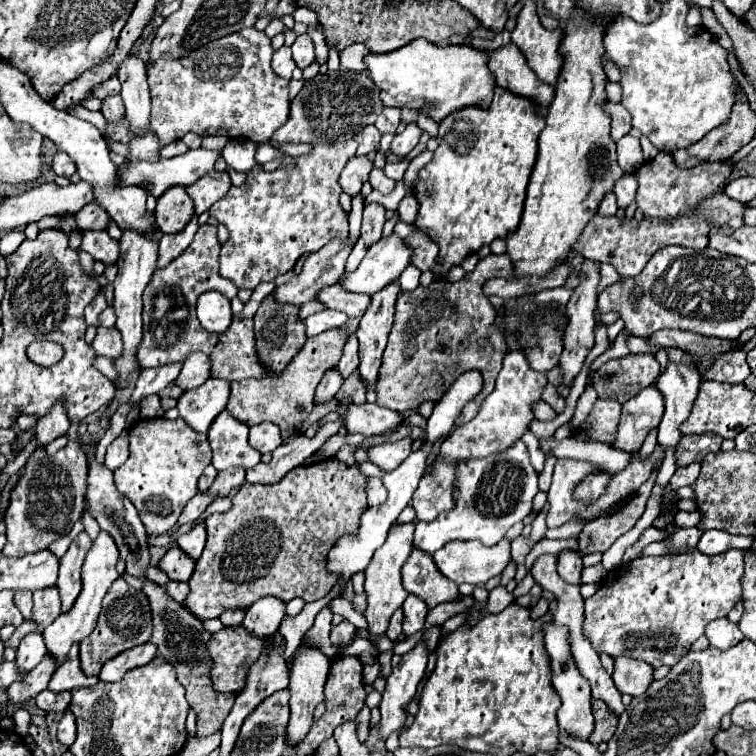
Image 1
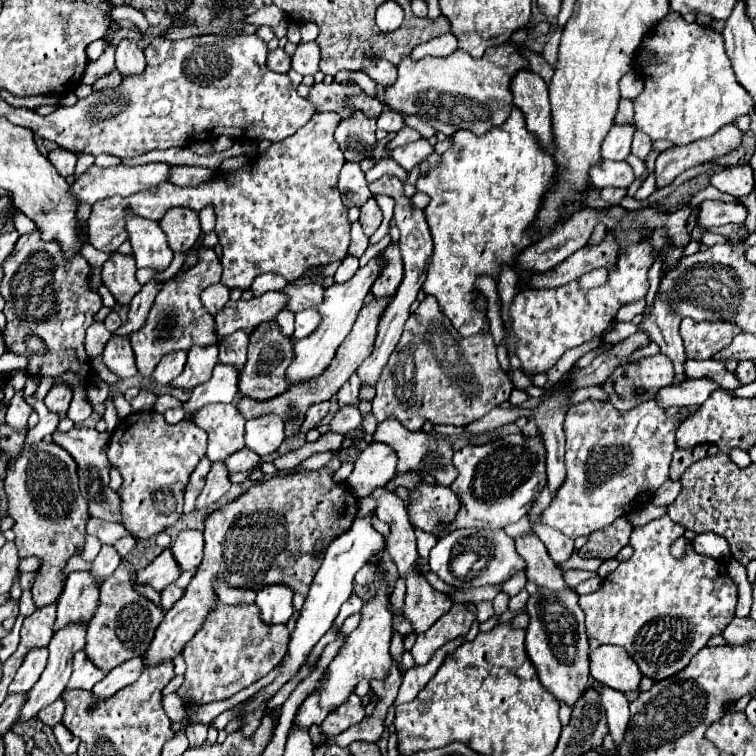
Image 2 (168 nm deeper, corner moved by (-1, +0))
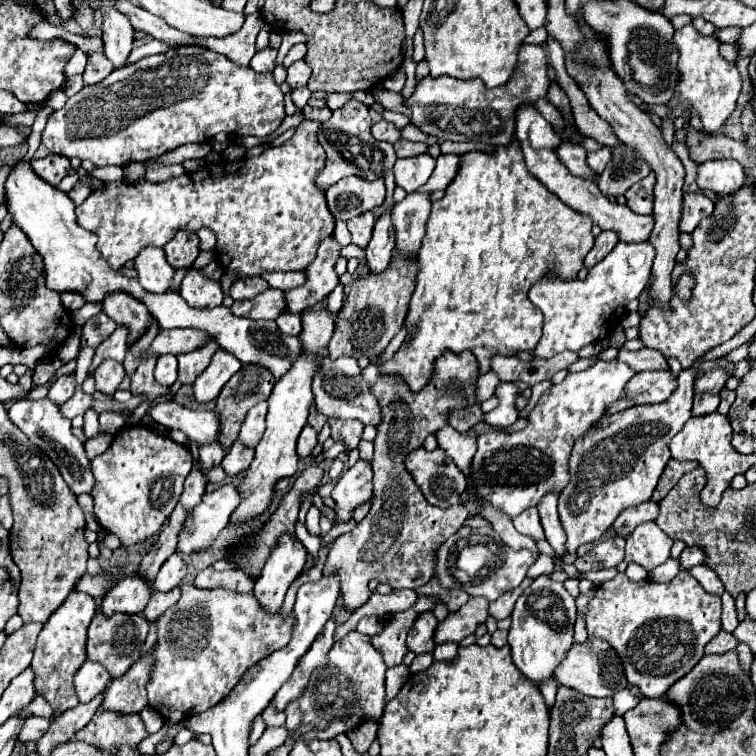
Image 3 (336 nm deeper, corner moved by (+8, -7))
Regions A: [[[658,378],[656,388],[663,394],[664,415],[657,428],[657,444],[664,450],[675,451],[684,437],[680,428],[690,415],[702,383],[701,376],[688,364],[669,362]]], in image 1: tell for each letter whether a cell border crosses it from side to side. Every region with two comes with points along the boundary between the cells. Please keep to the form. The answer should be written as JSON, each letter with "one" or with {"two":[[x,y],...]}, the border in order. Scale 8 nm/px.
{"A":"one"}

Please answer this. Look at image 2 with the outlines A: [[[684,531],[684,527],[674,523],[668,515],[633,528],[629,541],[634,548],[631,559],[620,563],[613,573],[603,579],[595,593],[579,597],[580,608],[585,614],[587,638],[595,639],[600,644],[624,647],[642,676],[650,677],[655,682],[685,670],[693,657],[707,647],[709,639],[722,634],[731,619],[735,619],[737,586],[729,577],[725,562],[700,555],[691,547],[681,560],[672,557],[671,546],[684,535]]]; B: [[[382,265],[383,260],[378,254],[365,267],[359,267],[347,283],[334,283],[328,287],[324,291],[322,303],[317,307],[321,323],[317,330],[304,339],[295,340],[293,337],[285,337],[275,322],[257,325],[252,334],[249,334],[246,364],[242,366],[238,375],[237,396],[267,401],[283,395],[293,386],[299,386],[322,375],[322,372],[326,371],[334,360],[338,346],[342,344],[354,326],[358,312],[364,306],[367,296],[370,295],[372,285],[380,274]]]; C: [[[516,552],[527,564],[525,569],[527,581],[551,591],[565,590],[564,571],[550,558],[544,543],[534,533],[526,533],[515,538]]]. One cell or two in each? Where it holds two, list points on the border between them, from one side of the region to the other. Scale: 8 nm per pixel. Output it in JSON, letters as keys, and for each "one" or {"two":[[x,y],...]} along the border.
{"A":"one","B":{"two":[[295,340],[293,342],[293,357],[285,371],[286,386],[288,388]]},"C":"one"}

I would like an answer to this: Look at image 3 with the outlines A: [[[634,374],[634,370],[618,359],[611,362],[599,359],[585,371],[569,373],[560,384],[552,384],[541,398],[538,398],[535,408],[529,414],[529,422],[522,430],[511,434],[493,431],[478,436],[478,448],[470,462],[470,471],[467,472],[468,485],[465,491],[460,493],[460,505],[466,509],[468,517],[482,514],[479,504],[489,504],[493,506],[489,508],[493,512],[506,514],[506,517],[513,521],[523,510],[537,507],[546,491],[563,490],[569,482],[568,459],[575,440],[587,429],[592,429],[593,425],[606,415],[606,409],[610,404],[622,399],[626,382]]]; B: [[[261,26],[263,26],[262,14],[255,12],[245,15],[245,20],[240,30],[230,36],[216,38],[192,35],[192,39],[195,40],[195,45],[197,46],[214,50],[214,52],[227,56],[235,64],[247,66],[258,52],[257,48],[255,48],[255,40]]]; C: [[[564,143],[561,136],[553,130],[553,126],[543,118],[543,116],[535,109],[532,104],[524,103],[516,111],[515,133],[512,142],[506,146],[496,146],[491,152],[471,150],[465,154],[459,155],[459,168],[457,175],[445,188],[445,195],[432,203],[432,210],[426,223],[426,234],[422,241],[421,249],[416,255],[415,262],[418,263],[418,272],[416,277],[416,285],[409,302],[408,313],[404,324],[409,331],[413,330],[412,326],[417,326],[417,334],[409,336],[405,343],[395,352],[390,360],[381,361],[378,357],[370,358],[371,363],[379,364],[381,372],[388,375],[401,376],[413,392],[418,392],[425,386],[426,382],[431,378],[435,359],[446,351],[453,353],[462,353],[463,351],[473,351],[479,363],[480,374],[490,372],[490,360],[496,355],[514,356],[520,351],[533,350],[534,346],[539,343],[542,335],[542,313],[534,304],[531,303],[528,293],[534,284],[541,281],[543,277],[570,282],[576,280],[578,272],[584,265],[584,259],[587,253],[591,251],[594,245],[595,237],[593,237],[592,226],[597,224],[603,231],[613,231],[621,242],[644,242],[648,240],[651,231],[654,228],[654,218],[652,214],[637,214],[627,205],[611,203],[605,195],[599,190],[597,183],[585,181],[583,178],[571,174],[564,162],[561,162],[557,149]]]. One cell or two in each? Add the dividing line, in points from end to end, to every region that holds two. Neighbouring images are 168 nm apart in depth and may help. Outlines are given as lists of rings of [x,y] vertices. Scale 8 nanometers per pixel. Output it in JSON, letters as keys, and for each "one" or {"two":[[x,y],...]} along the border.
{"A":"one","B":"one","C":{"two":[[514,137],[519,143],[525,168],[550,191],[574,210],[584,213],[593,223]]}}

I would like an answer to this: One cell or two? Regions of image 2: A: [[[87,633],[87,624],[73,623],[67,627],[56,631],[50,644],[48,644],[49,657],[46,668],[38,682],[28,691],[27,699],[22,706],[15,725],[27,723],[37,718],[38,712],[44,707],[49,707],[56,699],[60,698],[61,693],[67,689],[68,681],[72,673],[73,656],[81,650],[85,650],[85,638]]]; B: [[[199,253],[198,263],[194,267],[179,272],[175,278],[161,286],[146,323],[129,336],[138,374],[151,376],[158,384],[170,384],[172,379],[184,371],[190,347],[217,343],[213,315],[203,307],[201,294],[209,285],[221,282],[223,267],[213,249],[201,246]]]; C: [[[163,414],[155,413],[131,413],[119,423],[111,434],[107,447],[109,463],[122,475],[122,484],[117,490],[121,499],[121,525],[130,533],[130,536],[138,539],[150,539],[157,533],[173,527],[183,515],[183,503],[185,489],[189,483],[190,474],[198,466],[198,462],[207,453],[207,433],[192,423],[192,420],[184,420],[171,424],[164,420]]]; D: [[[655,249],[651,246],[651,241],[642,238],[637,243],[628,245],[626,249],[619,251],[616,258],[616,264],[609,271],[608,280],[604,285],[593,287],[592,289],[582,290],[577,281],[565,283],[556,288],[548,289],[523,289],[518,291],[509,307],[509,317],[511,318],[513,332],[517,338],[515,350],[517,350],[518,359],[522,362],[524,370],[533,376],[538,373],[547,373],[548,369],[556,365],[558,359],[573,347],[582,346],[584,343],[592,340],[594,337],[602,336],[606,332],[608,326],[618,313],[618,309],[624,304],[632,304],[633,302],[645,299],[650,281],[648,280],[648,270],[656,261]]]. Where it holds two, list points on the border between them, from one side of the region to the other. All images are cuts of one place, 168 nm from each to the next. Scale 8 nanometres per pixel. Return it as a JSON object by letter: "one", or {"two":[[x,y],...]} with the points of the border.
{"A":"one","B":{"two":[[186,352],[181,349],[168,352],[157,363],[151,376]]},"C":"one","D":"one"}

